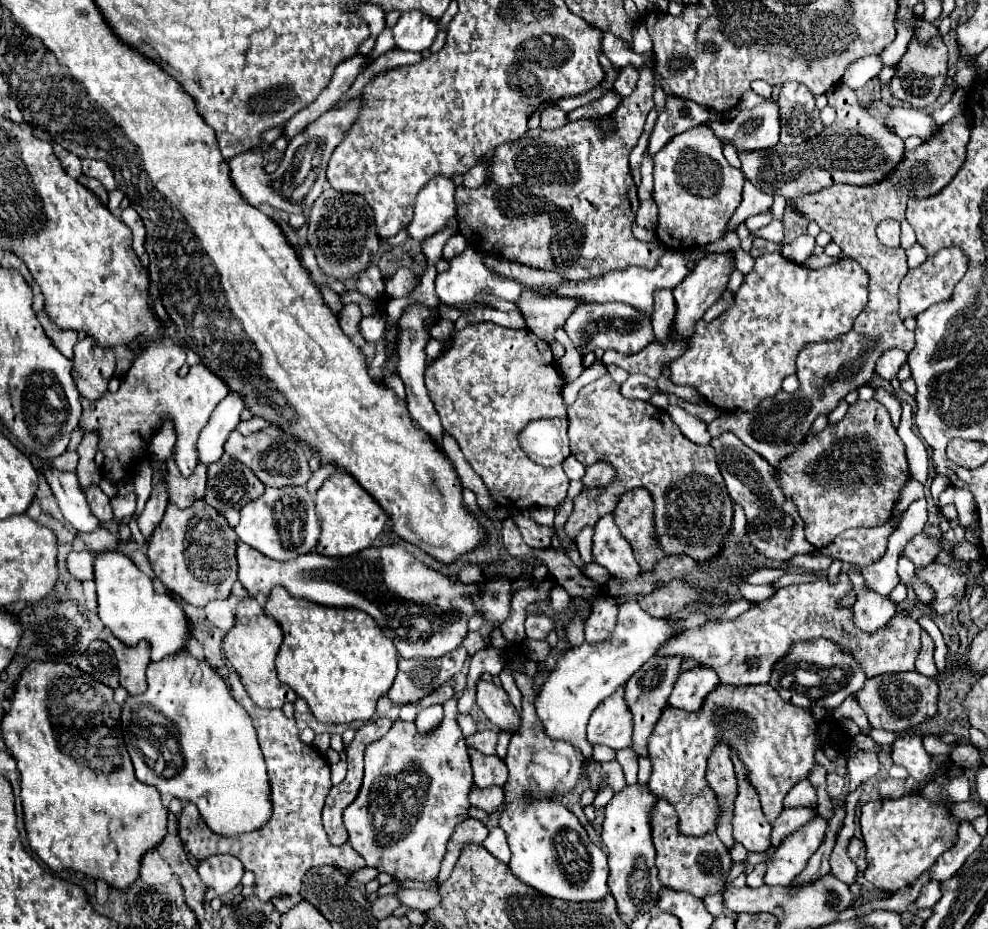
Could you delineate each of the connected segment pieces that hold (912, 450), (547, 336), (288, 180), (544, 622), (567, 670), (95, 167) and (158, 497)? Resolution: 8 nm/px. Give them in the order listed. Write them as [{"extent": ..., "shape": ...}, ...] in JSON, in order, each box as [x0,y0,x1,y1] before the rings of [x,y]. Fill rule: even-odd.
[{"extent":[897,402,929,484],"shape":[[[901,402],[903,406],[903,414],[901,414],[901,422],[897,428],[897,434],[901,436],[903,444],[907,446],[907,460],[909,460],[909,470],[911,470],[911,478],[925,484],[927,482],[927,474],[929,474],[929,456],[927,450],[923,446],[923,442],[913,434],[913,414],[911,414],[911,406]]]},{"extent":[515,290,583,342],"shape":[[[523,290],[521,298],[517,298],[515,306],[525,318],[527,330],[531,330],[537,338],[545,342],[553,342],[555,330],[563,328],[569,314],[583,302],[575,298],[555,298],[555,296],[541,296],[533,290]]]},{"extent":[229,98,361,218],"shape":[[[355,98],[339,110],[327,110],[323,116],[319,116],[315,122],[311,122],[301,134],[291,138],[289,146],[285,150],[285,158],[281,160],[279,168],[273,174],[265,174],[261,151],[241,152],[235,158],[231,158],[229,168],[231,168],[233,186],[253,206],[259,206],[265,202],[265,204],[273,206],[275,210],[283,210],[289,214],[303,214],[307,218],[315,198],[323,192],[325,170],[327,170],[329,158],[331,158],[333,150],[339,146],[339,142],[343,140],[349,126],[357,118],[359,100],[361,98]]]},{"extent":[525,614,559,640],"shape":[[[535,614],[525,620],[525,632],[533,640],[543,640],[557,626],[559,626],[559,620],[555,616],[547,616],[547,614]]]},{"extent":[535,600,685,758],"shape":[[[629,600],[619,606],[617,624],[613,630],[613,636],[601,644],[587,644],[583,642],[577,648],[571,648],[563,656],[559,656],[557,668],[551,672],[549,680],[541,686],[535,706],[537,716],[541,718],[541,724],[545,726],[545,732],[551,738],[567,740],[581,748],[585,758],[591,758],[593,748],[587,742],[587,722],[591,712],[603,702],[607,696],[611,696],[619,686],[627,682],[627,678],[637,672],[649,658],[657,654],[657,650],[669,642],[669,638],[675,638],[683,634],[685,628],[673,626],[669,618],[653,618],[635,600]]]},{"extent":[81,160,115,190],"shape":[[[81,160],[81,170],[85,176],[89,178],[95,178],[99,180],[105,190],[115,190],[115,178],[113,178],[113,172],[109,170],[109,166],[101,160]]]},{"extent":[137,474,167,540],"shape":[[[165,474],[161,478],[161,482],[157,486],[153,486],[151,490],[151,496],[145,504],[145,510],[143,514],[137,518],[137,524],[139,524],[139,530],[141,534],[145,536],[145,540],[151,536],[151,532],[159,526],[163,514],[165,514],[165,506],[167,506],[167,490],[165,490]]]}]

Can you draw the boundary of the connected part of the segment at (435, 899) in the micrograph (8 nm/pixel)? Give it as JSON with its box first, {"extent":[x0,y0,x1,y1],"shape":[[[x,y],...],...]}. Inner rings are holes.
{"extent":[397,890,441,912],"shape":[[[399,890],[397,898],[401,900],[401,904],[423,912],[441,904],[441,896],[437,890]]]}

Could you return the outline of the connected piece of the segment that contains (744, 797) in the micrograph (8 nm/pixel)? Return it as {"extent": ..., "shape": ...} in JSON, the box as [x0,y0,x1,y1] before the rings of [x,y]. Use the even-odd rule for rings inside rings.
{"extent":[731,750,771,852],"shape":[[[731,750],[731,760],[735,766],[735,778],[739,786],[739,796],[735,800],[735,818],[733,818],[733,838],[739,840],[747,852],[765,852],[769,848],[771,824],[765,820],[757,790],[749,786],[745,778],[745,766],[737,760],[737,752]]]}

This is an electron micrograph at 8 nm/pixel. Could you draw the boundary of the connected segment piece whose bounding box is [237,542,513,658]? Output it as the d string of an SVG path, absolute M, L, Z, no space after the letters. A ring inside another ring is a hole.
M239 542L237 562L239 580L249 590L249 594L269 594L273 586L285 586L295 598L307 598L325 606L357 608L367 612L381 626L383 634L393 638L393 644L399 656L403 658L437 658L455 650L467 638L467 622L475 610L483 614L485 622L499 628L509 616L513 598L513 578L509 576L489 576L481 584L461 584L459 580L449 578L447 574L427 568L423 562L413 558L403 546L365 548L363 552L353 554L347 560L325 558L323 554L313 552L313 558L273 562L261 552ZM345 562L347 586L343 580ZM475 594L477 606L473 598ZM411 634L417 636L411 638Z

